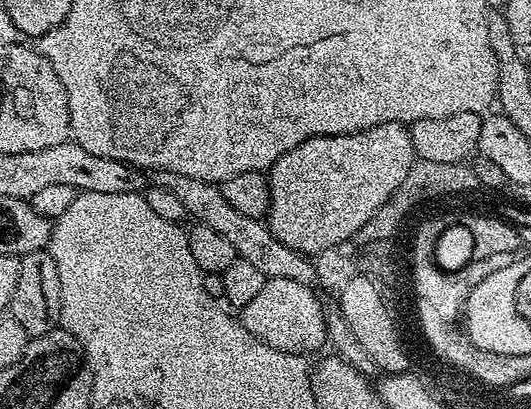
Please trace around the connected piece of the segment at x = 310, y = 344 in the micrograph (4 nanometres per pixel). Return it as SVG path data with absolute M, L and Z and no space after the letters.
M267 278L264 289L248 305L240 309L240 322L248 333L252 333L262 343L284 353L305 356L306 351L314 351L327 342L326 310L318 300L318 295L309 283Z

